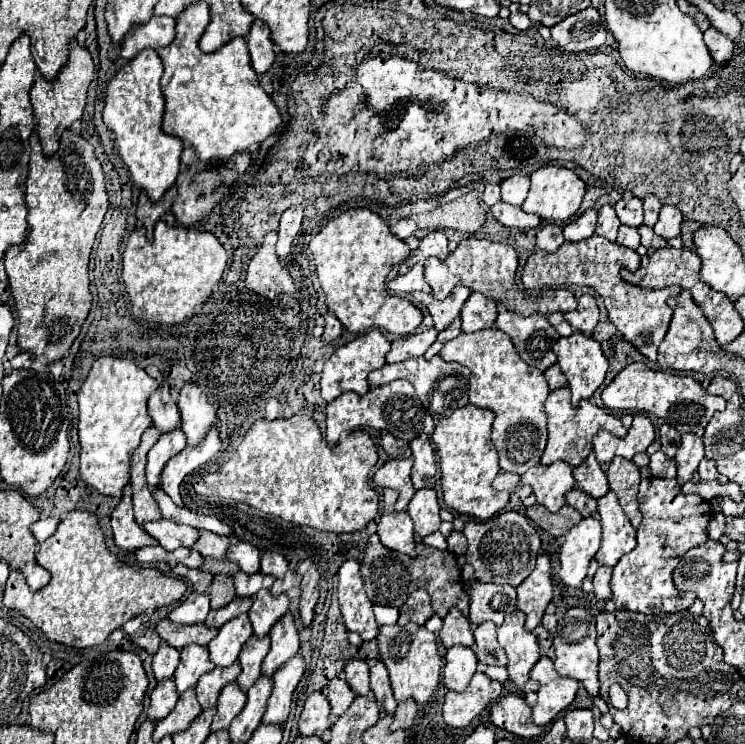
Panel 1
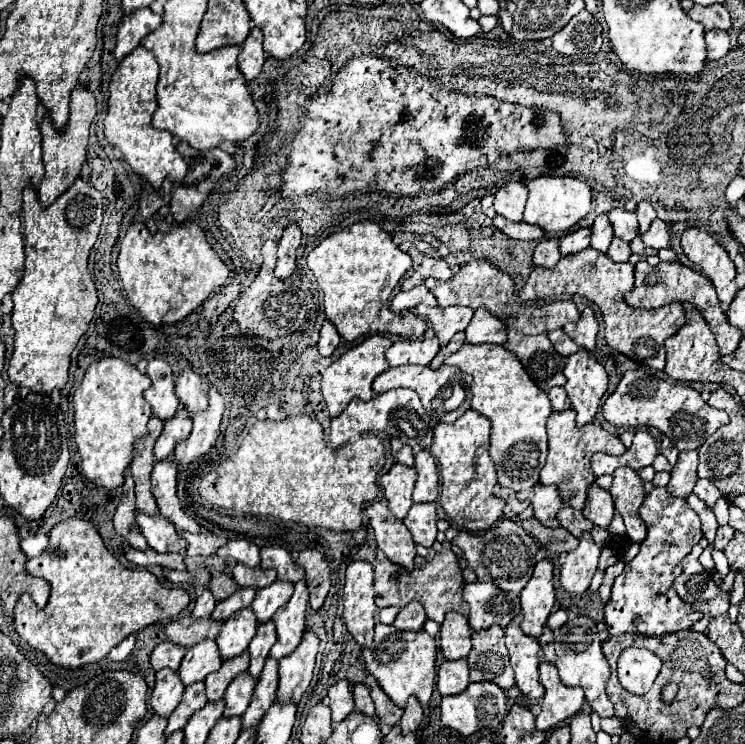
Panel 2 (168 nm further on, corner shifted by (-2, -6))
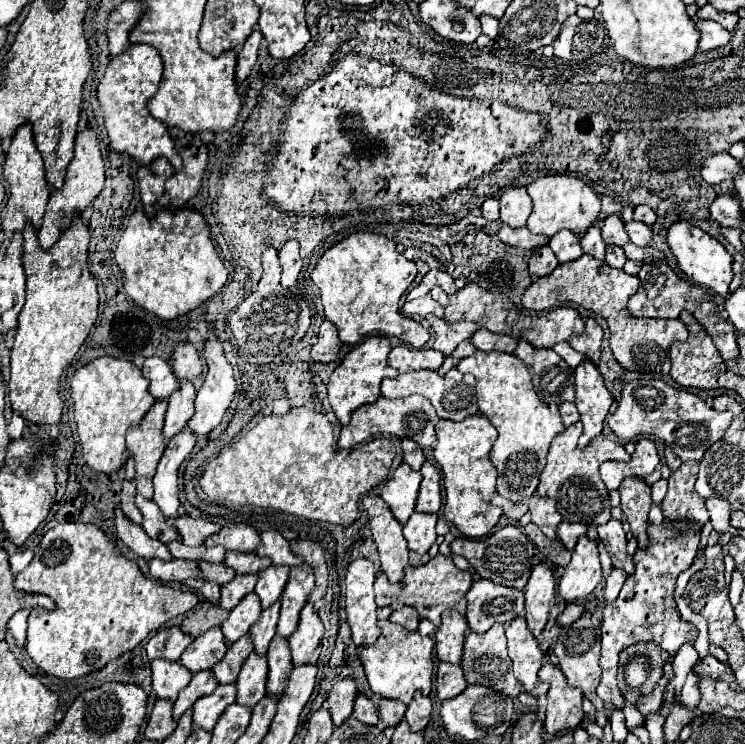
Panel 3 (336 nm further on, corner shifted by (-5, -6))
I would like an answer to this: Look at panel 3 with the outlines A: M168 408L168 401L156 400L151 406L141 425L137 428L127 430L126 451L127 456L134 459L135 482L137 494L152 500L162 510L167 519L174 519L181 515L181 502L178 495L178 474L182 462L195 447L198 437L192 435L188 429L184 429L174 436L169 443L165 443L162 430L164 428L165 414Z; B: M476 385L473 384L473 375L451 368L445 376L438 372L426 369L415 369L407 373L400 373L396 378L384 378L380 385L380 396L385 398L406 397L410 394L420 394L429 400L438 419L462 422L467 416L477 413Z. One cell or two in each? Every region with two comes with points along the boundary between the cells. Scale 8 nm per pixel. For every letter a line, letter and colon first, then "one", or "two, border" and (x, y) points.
A: two, border (166, 443), (152, 477), (152, 498)
B: one

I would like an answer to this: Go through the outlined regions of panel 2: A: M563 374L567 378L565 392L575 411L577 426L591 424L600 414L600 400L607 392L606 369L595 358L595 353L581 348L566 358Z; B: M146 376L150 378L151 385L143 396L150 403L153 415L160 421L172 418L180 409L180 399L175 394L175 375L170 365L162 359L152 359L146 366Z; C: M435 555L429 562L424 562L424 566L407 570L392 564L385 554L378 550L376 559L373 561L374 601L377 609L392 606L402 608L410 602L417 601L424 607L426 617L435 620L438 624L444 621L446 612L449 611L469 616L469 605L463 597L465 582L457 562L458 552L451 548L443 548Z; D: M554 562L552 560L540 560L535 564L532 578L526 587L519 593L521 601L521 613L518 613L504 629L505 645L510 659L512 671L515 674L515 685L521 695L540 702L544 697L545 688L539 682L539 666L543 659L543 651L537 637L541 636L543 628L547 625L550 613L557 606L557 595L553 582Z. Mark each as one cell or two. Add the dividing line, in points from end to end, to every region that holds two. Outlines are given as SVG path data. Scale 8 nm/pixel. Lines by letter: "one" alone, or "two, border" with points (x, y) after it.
A: one
B: one
C: one
D: two, border (521, 613), (520, 628), (526, 634), (536, 638)

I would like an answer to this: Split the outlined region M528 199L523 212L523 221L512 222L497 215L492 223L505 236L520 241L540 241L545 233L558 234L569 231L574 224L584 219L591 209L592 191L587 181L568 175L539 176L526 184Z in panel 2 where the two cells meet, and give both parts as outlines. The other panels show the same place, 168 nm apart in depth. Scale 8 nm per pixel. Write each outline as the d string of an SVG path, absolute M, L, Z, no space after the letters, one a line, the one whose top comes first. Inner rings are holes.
M568 175L539 176L526 184L528 199L523 212L523 222L540 226L547 234L569 231L584 219L591 209L592 191L587 181Z
M497 215L492 219L492 223L497 230L500 230L505 236L509 236L514 240L520 241L540 241L545 239L545 233L540 226L527 224L526 222L512 222L504 218L504 216Z

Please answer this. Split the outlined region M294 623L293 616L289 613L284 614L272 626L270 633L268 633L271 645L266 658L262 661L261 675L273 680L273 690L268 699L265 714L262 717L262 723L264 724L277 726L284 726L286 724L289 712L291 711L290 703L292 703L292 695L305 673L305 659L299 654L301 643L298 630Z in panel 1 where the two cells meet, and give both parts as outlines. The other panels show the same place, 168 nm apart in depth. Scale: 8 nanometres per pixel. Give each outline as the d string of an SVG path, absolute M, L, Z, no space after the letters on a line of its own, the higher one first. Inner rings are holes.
M289 613L282 615L268 633L271 642L270 650L262 661L261 675L272 678L274 671L299 653L299 633Z
M297 653L294 658L291 658L278 670L274 671L271 678L273 680L273 690L268 699L262 723L277 726L286 724L291 711L292 695L305 673L305 669L305 659Z

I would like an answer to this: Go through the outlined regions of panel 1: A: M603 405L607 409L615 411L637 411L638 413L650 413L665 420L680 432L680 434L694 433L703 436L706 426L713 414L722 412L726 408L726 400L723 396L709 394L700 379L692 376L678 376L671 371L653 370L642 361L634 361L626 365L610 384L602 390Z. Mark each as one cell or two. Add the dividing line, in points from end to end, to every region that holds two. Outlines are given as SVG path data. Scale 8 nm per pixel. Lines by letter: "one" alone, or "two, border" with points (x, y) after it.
A: one

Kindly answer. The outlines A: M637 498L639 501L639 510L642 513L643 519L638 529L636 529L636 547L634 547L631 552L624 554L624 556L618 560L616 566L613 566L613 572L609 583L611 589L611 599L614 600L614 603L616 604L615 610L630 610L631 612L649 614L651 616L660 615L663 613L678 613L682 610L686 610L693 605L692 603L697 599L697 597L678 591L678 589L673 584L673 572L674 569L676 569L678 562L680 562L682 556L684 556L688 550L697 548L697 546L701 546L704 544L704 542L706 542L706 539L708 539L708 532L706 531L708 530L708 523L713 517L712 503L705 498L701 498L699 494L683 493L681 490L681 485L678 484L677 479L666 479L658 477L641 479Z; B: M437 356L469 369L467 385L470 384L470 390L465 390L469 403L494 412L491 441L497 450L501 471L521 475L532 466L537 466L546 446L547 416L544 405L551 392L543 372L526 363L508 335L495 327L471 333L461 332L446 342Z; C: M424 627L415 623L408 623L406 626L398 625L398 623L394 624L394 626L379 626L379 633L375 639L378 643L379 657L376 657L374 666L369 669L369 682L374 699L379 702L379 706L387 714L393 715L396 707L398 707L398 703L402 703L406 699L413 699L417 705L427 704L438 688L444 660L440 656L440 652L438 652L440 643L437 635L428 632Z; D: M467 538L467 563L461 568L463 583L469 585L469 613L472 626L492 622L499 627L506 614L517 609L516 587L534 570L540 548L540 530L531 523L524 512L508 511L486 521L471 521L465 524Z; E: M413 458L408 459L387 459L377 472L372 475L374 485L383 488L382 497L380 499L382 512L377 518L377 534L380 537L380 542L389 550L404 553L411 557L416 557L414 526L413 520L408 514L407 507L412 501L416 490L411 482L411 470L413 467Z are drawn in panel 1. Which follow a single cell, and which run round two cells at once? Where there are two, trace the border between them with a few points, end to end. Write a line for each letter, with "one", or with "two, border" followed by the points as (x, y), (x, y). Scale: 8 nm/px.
A: one
B: one
C: two, border (378, 657), (388, 672), (393, 698), (397, 703)
D: two, border (467, 563), (473, 569), (473, 576), (477, 580), (509, 584), (514, 589)
E: two, border (384, 489), (392, 488), (398, 494), (393, 506), (397, 510), (406, 511)

